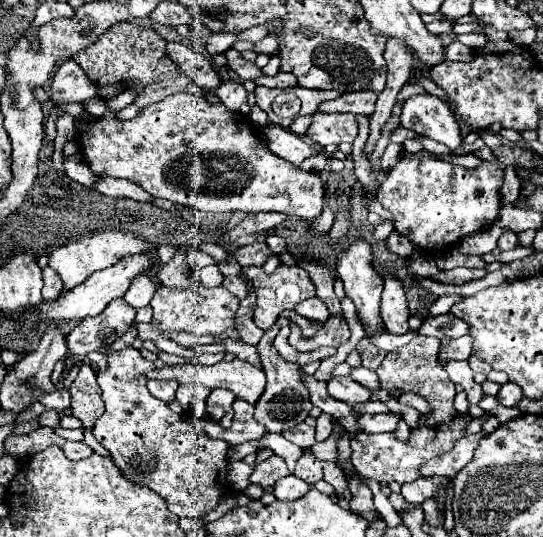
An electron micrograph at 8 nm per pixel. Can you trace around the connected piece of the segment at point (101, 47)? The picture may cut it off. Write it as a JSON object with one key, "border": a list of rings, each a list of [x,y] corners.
{"border":[[[119,23],[107,29],[103,37],[91,43],[87,49],[75,53],[75,61],[85,69],[87,77],[97,85],[125,85],[125,89],[135,91],[135,105],[145,109],[151,103],[163,101],[169,95],[185,93],[193,81],[179,71],[179,67],[169,59],[165,51],[167,41],[153,29],[143,29],[135,23]]]}

